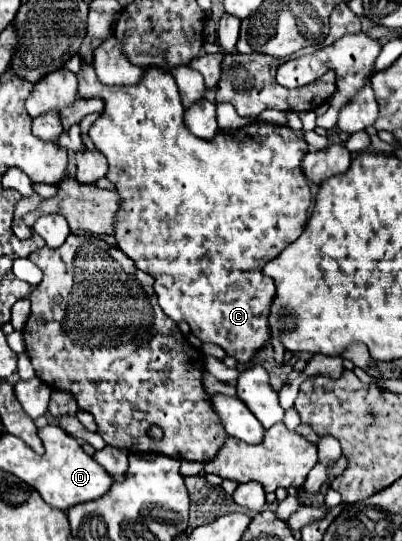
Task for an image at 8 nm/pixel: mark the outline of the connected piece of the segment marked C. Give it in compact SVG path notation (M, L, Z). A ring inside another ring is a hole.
M83 64L77 78L79 78L79 96L83 96L83 98L101 96L105 100L103 116L89 128L89 138L93 140L97 150L101 150L105 154L105 158L109 160L109 172L105 178L111 184L115 184L115 192L119 196L119 210L115 212L115 224L113 224L113 236L117 240L117 246L137 264L139 270L143 270L155 278L153 290L159 298L159 306L163 308L163 312L171 320L175 320L175 322L185 320L191 326L191 332L201 342L213 342L213 344L221 346L227 352L227 356L235 358L241 366L247 366L251 362L251 358L269 344L269 338L271 338L269 308L271 308L273 298L275 298L275 284L271 278L267 278L261 272L261 268L271 258L281 254L281 250L285 250L291 242L295 242L297 236L303 234L305 222L307 222L307 210L311 204L311 194L309 194L309 186L307 186L307 180L305 180L303 170L301 170L301 160L307 154L307 142L303 140L303 132L291 130L289 126L253 122L253 124L247 124L239 130L221 130L221 134L215 134L213 140L201 140L201 138L193 136L191 132L187 132L187 128L183 124L185 108L181 104L177 84L169 72L163 72L161 68L147 68L143 80L135 86L131 86L131 88L107 88L105 84L99 84L93 66Z

